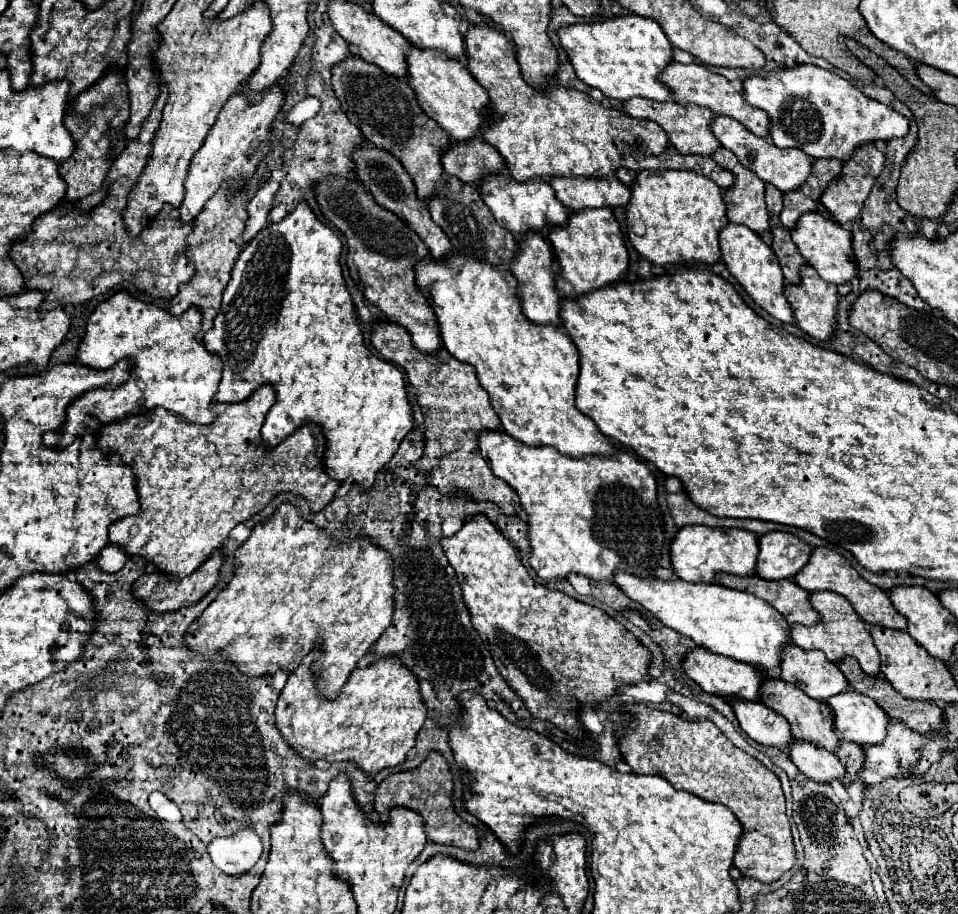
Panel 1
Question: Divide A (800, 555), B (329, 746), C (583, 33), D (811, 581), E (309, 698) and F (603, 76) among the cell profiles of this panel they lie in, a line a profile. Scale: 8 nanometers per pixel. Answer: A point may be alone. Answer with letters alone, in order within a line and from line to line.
A
B E
C F
D

